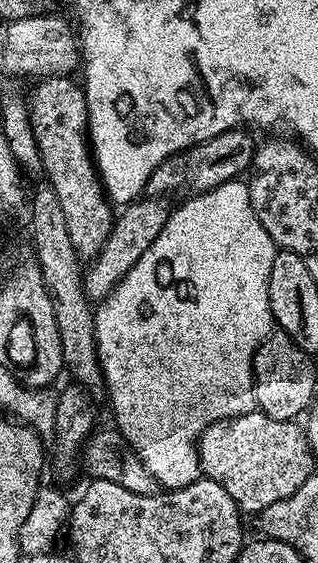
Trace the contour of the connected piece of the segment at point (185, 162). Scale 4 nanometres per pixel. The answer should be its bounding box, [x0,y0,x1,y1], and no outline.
[145,128,256,196]

